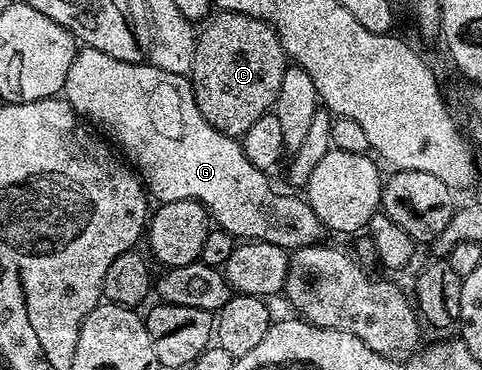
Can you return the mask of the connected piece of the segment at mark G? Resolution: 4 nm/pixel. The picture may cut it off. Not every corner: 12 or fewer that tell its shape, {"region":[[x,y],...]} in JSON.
{"region":[[83,47],[62,92],[155,201],[243,241],[323,239],[186,76]]}

